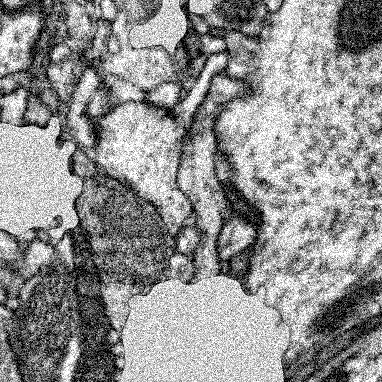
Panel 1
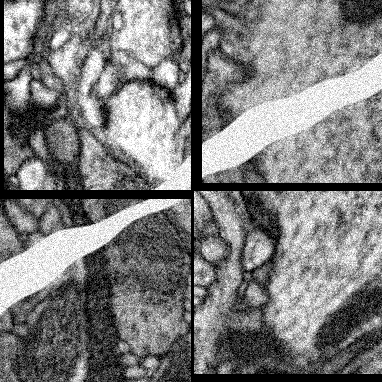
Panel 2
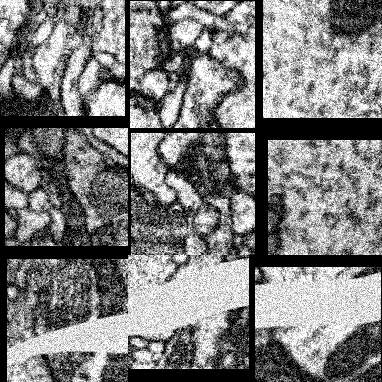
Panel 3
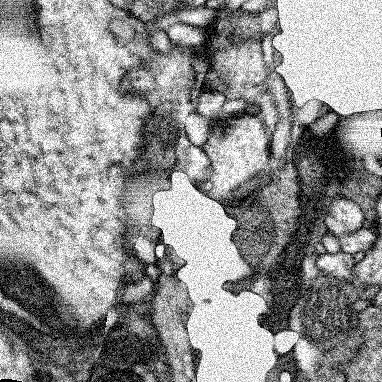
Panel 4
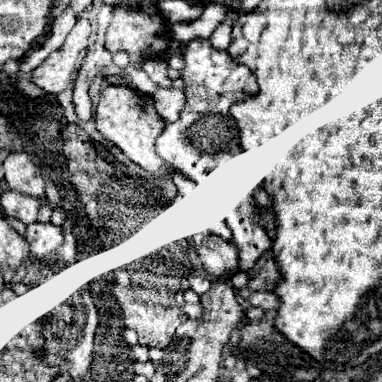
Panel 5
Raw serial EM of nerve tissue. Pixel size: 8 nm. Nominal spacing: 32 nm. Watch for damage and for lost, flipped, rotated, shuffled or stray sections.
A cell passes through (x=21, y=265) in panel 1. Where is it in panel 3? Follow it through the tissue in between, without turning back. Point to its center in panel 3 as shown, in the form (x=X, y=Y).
(x=29, y=222)

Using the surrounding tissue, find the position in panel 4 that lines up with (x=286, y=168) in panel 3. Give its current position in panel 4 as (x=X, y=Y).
(x=96, y=152)

